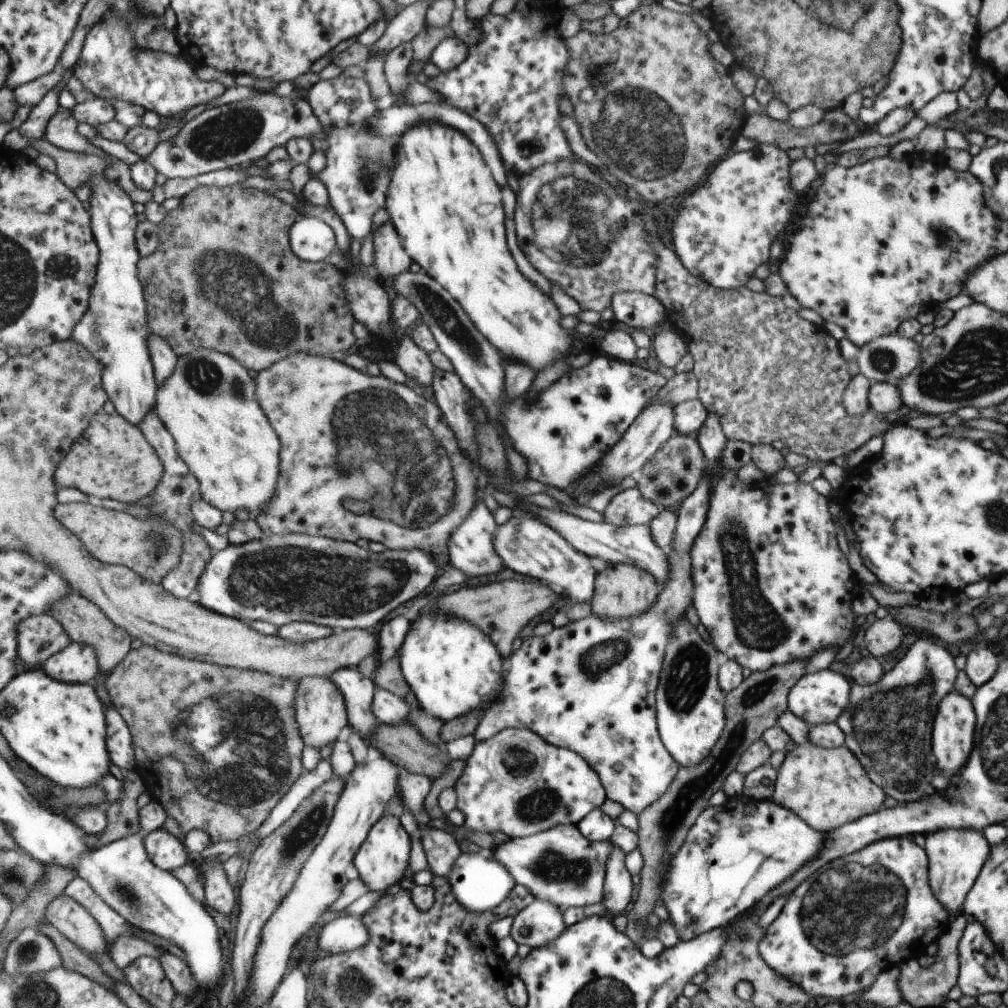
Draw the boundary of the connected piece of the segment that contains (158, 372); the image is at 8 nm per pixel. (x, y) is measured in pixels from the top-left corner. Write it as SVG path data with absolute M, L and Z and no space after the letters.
M150 332L150 351L154 362L155 376L158 386L161 387L175 372L179 354L174 350L174 344L167 342L162 335Z

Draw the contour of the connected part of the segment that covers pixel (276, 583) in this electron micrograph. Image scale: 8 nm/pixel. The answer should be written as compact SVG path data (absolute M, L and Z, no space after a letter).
M307 533L264 534L241 545L229 544L214 553L199 584L199 604L217 614L238 618L250 625L258 620L275 622L277 612L289 612L289 620L313 622L335 630L373 628L395 606L421 594L437 574L431 552L385 549L372 553L355 542L338 541Z

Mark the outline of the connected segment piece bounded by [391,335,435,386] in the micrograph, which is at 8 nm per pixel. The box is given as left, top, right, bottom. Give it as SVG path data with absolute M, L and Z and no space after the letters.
M403 335L395 350L395 358L391 360L405 376L413 378L419 386L429 386L434 366L425 350L415 346L409 336Z

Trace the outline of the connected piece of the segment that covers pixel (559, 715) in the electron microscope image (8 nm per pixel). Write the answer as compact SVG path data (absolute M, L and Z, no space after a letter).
M701 474L693 492L676 507L677 524L671 550L666 552L669 578L663 586L658 587L655 602L637 616L613 620L599 618L599 615L590 612L585 618L554 628L546 635L531 635L523 639L519 648L507 656L503 686L495 702L482 711L477 728L473 731L476 742L493 737L501 729L532 730L551 745L573 750L584 758L601 780L607 798L636 815L666 792L679 766L661 744L657 732L655 688L673 624L686 618L685 608L691 604L693 586L689 550L705 522L711 484L713 482Z

